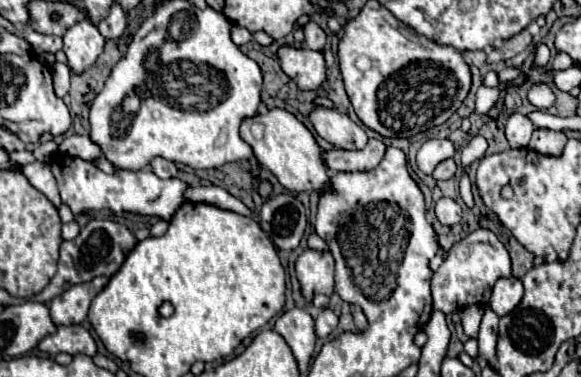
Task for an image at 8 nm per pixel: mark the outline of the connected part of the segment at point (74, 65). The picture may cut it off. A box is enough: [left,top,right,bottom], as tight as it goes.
[63,20,105,74]

